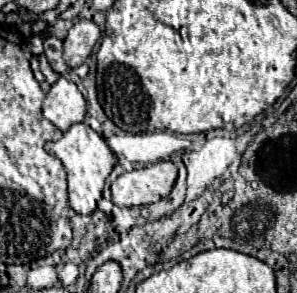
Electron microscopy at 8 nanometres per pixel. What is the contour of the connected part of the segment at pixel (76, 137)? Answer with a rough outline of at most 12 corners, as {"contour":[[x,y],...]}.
{"contour":[[88,124],[48,142],[74,212],[92,214],[116,156]]}

